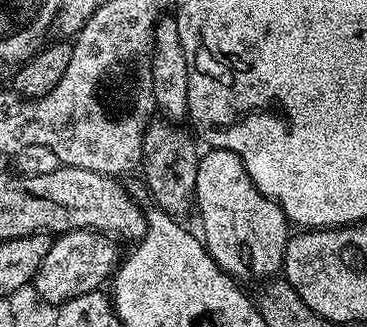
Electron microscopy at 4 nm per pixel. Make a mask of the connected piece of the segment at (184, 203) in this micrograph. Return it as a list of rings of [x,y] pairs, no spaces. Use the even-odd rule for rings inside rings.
[[[152,121],[143,135],[141,173],[143,172],[149,192],[156,202],[154,205],[160,211],[177,218],[192,207],[200,153],[189,132],[187,134],[174,123],[160,121]]]

